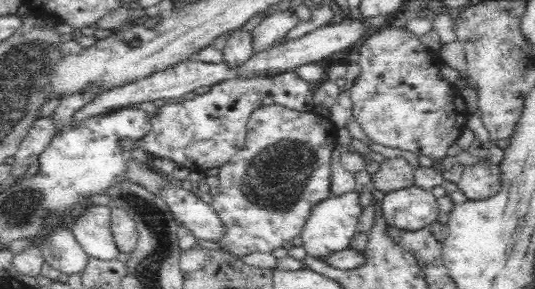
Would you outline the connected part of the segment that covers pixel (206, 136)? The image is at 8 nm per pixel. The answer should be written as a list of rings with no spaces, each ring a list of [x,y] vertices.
[[[295,68],[271,76],[227,78],[190,100],[167,101],[159,107],[159,114],[152,115],[152,129],[146,136],[124,137],[118,146],[123,146],[123,149],[141,147],[155,158],[168,158],[181,167],[187,158],[195,162],[194,169],[205,172],[230,162],[234,154],[245,146],[246,124],[254,110],[263,105],[279,104],[293,110],[311,111],[316,107],[313,94],[311,83],[303,80]]]

